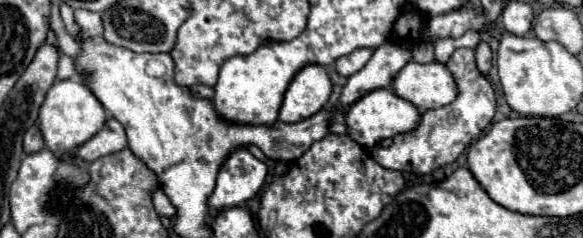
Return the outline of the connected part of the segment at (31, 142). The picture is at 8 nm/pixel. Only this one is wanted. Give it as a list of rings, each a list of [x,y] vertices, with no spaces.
[[[33,124],[27,132],[25,132],[25,152],[39,152],[43,148],[43,136],[41,136],[41,130],[37,124]]]

